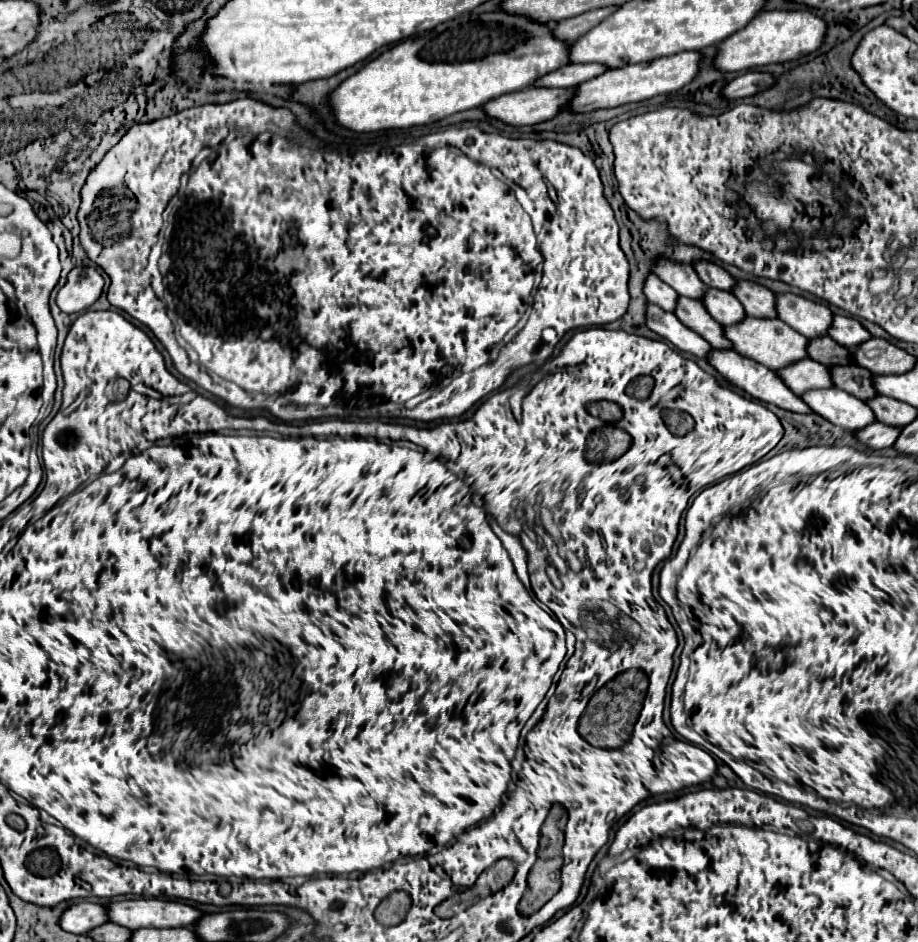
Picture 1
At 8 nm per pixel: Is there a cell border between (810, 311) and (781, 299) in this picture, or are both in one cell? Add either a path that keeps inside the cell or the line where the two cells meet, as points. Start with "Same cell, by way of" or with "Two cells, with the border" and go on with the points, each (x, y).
Same cell, by way of (796, 299)

